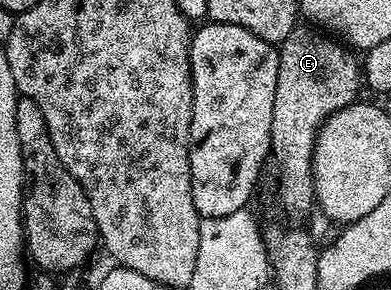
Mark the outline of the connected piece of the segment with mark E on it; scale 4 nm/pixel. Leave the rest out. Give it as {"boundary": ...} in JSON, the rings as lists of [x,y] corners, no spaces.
{"boundary":[[[298,26],[279,46],[275,110],[271,114],[271,168],[277,175],[277,200],[285,212],[301,216],[314,211],[313,151],[317,134],[329,117],[358,99],[363,68],[344,43],[309,26]]]}

